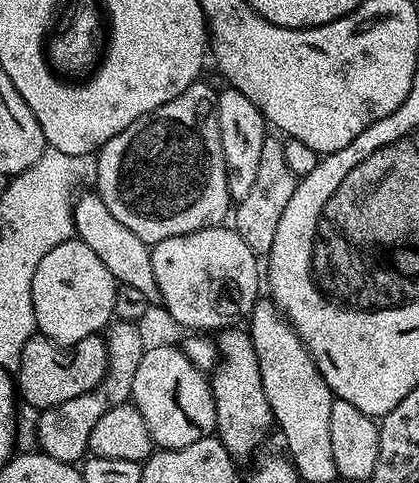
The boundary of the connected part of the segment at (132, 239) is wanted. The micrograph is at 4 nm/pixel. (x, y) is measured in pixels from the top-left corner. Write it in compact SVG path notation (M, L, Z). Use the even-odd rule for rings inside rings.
M97 193L91 195L80 194L74 200L71 212L75 222L75 235L83 240L93 253L109 269L109 273L114 277L116 284L124 283L133 285L140 293L145 293L145 297L152 301L159 299L159 290L157 289L157 277L153 277L153 265L151 264L151 247L133 229L126 225L121 225L113 213L109 213L109 205Z

